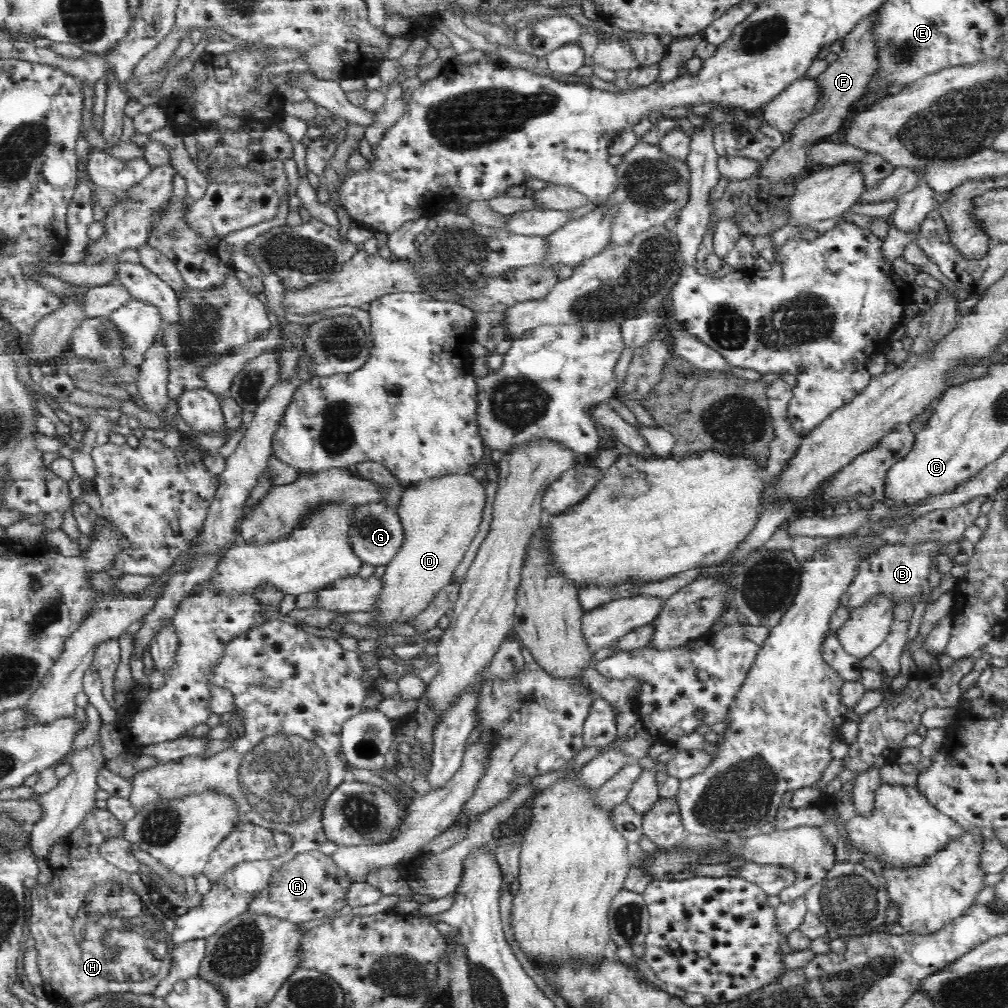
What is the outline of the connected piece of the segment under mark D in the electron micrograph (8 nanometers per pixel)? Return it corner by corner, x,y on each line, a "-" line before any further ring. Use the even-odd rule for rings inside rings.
442,473
435,477
404,485
395,511
404,527
405,539
396,557
386,565
383,575
383,592
377,608
371,613
376,617
372,629
384,629
404,624
409,618
428,608
428,604
440,593
444,586
453,582
454,572
464,560
472,540
478,534
484,506
486,506
486,486
481,479
468,473

